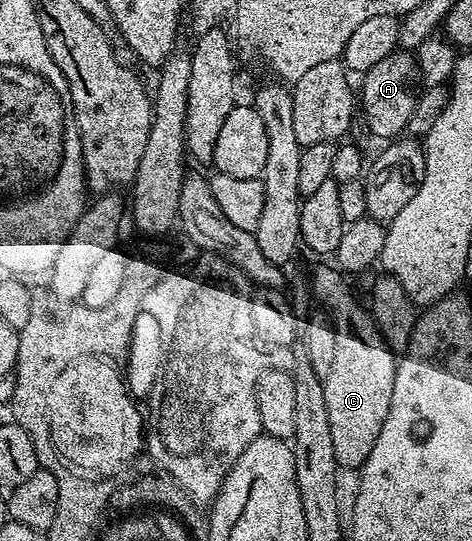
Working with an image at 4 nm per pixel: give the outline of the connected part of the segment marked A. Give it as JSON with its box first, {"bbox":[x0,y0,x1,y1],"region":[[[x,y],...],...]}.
{"bbox":[358,50,421,142],"region":[[[397,50],[390,53],[378,66],[369,72],[363,73],[364,85],[358,88],[358,108],[364,111],[364,120],[368,128],[376,136],[381,136],[381,141],[388,142],[399,137],[408,127],[410,114],[414,114],[418,91],[416,84],[421,83],[420,67],[416,65],[413,53]]]}

